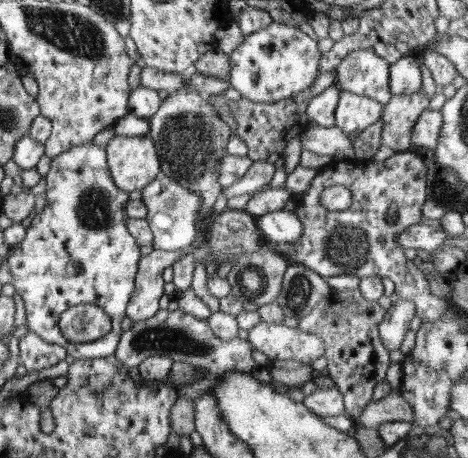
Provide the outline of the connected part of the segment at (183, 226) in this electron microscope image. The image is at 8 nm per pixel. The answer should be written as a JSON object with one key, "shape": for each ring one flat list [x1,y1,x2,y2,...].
{"shape":[[164,173,158,174,146,188,142,189,142,200,148,207,147,222,152,230,152,244,156,250,177,251,186,249,196,238,196,222,200,214,202,196,180,186]]}

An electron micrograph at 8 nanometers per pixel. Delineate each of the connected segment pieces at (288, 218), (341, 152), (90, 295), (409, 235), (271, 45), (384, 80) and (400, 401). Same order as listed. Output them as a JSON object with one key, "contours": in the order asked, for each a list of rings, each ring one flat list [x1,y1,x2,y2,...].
{"contours":[[[274,211,256,218,257,228,261,230,270,242,294,243,300,240,303,225,294,212]],[[317,125,308,128,302,133,302,148,322,156,331,156,333,158,339,156,342,159,356,158,354,142,350,140,346,132,342,132,336,126,326,128]],[[94,143,74,146,52,159,51,167,45,176,45,180,46,205,42,208,42,212,32,220,32,224,27,228,26,236,22,239,22,242,8,247,8,270,10,270,13,278,11,284,24,301,29,333,34,332,34,334,40,336,48,344,64,347,67,350,67,354,71,354,75,359,106,358,107,356,114,355,121,333,123,332,120,324,122,324,122,320,127,316,126,308,130,296,134,292,134,280,136,280,138,262,142,256,140,245,127,230,129,216,126,214,126,202,129,200,128,193,118,188,112,180,108,163,106,163,106,147,98,146]],[[420,222,410,229,407,229,400,236,396,236,396,241,402,245,402,249,415,248,416,250,426,250,430,253,438,246,444,244,450,238,444,227,432,227]],[[272,22,267,28,262,28,248,36,244,36,242,44,234,48,230,54,230,88,235,89,242,98,257,103,274,103,302,93,316,82,320,71,320,58,322,53,318,49,318,43,306,35,293,24,278,24]],[[373,48,354,50,336,68,336,86,357,96,372,98,384,106,390,99,389,62]],[[399,390,391,391,378,401,370,401,358,420,364,427,380,427,386,422,414,422,412,406,406,402]]]}

